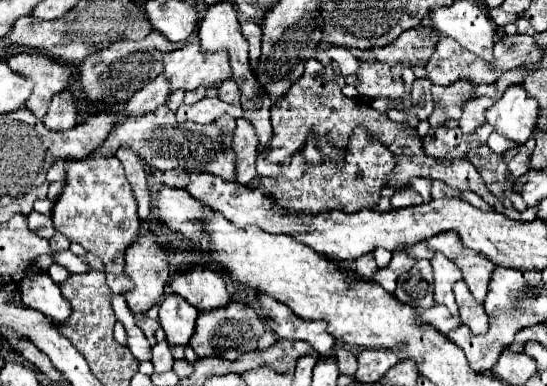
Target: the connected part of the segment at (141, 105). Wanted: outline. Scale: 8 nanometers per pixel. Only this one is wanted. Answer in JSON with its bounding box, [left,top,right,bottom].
[123,76,169,118]

